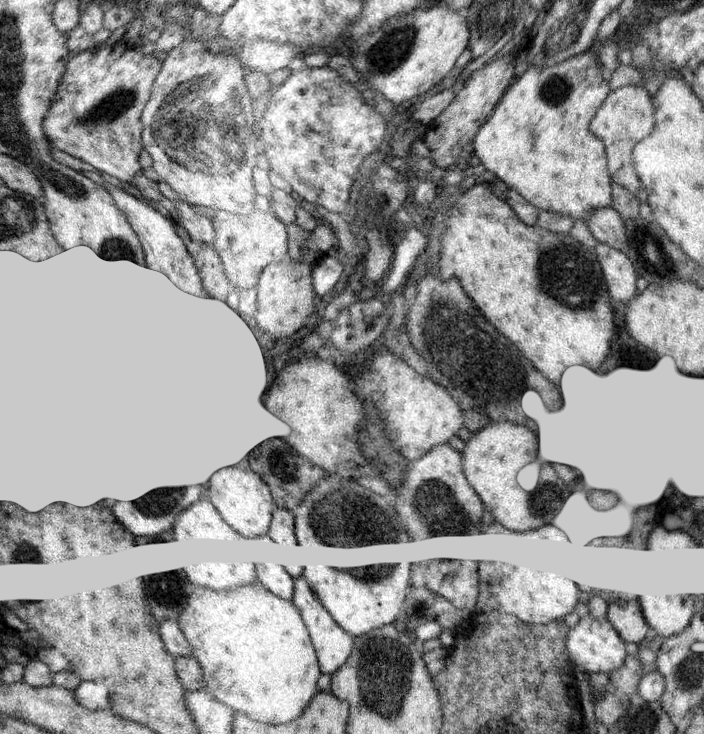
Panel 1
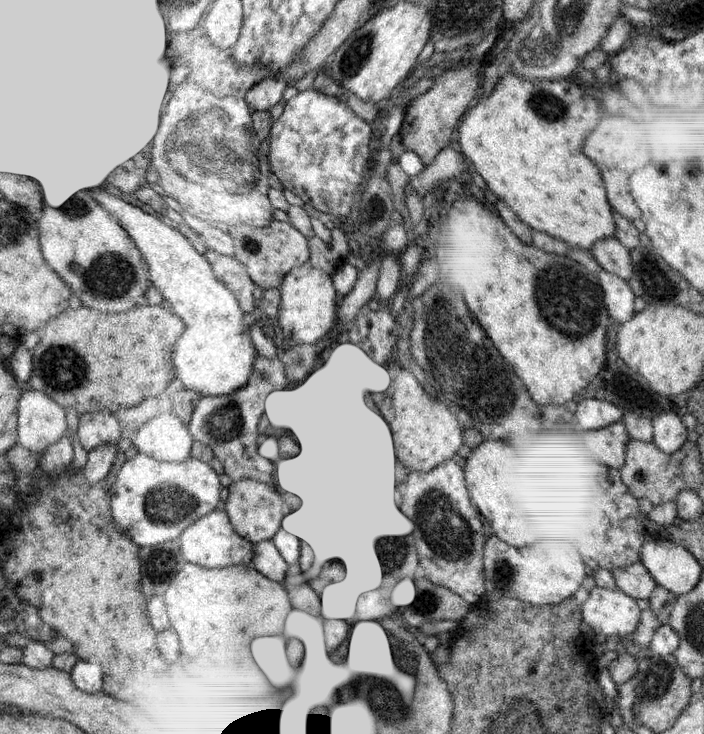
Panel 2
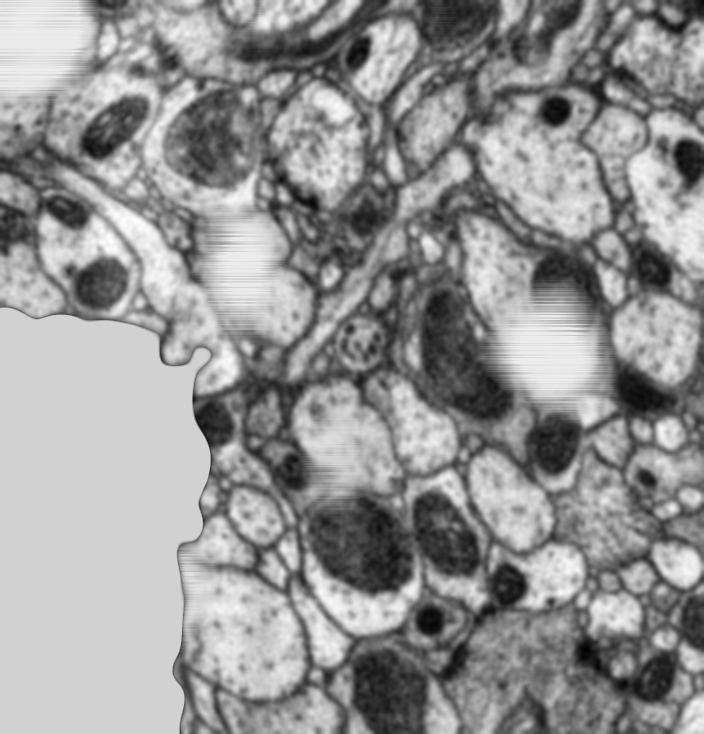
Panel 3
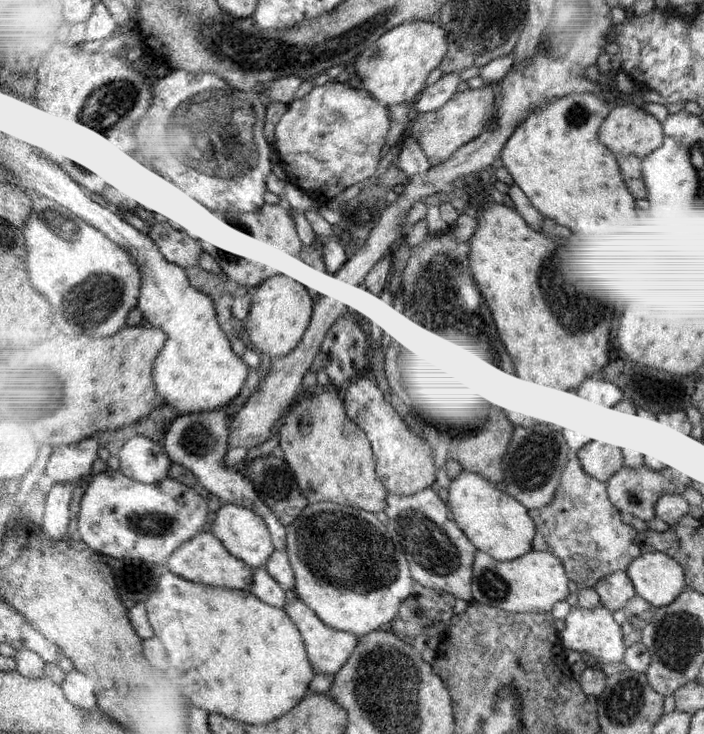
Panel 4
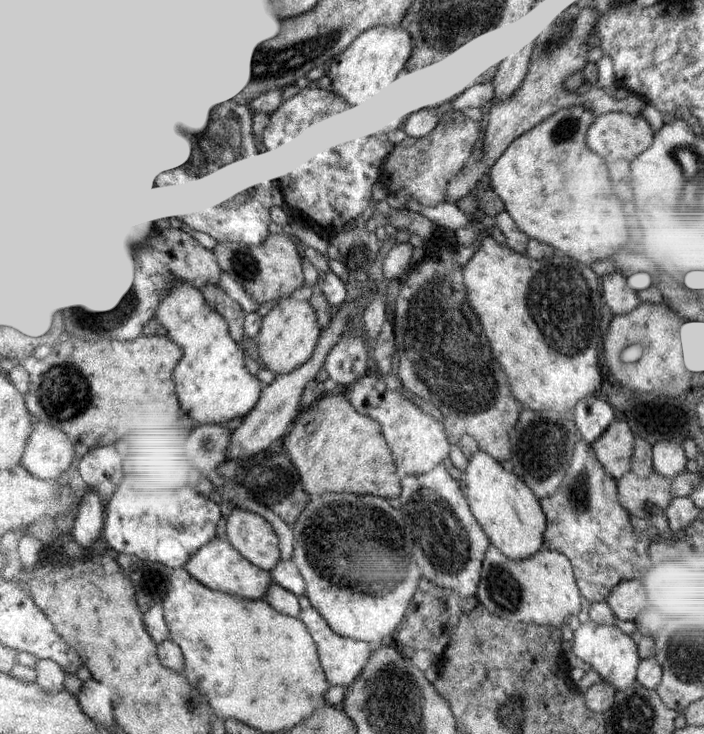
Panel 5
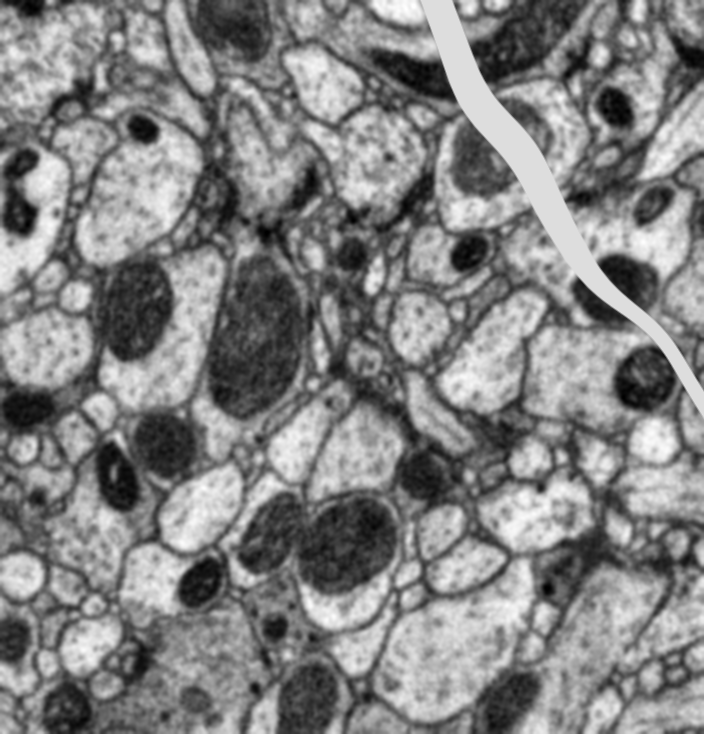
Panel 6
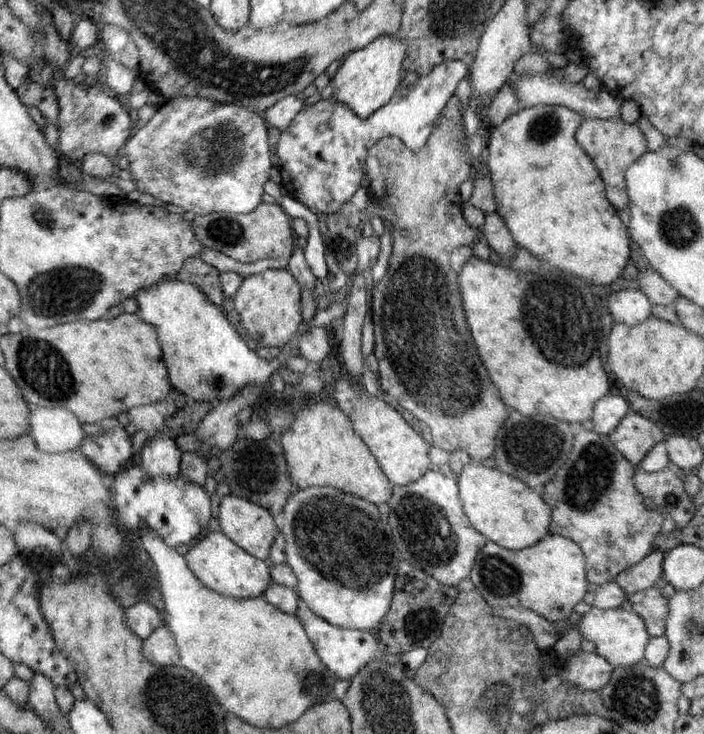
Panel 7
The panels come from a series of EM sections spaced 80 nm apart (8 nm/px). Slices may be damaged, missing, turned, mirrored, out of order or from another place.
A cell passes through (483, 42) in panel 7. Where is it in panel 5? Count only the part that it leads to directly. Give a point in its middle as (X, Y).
(511, 75)

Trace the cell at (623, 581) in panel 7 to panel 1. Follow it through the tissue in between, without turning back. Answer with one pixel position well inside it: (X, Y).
(629, 620)

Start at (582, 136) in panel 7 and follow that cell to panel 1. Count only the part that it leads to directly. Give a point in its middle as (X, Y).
(627, 116)

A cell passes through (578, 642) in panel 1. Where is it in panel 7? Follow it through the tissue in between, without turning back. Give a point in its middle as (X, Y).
(620, 635)

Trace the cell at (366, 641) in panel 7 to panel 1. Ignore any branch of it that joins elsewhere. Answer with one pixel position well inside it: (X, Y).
(333, 646)

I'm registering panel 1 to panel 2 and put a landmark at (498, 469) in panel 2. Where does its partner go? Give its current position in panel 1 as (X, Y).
(503, 455)

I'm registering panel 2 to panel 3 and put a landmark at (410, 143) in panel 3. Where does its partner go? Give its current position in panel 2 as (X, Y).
(410, 138)

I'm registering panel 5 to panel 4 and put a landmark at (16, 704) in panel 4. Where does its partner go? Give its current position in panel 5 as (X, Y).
(31, 710)

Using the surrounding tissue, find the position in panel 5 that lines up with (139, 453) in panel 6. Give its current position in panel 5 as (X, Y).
(558, 458)

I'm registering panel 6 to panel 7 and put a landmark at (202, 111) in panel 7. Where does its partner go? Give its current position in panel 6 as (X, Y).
(527, 96)

